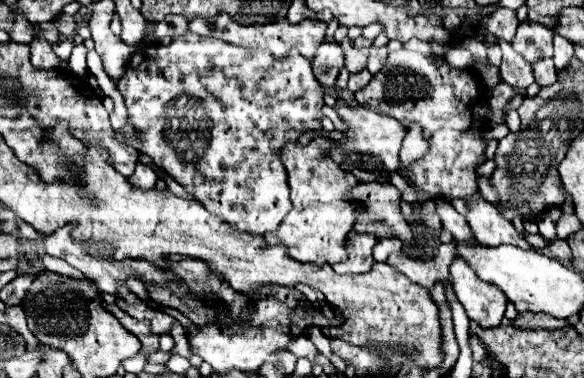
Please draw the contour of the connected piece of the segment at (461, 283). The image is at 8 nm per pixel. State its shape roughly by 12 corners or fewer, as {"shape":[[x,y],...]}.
{"shape":[[455,258],[449,266],[457,300],[481,326],[497,326],[507,296]]}

